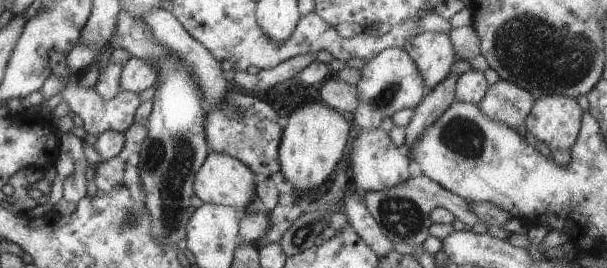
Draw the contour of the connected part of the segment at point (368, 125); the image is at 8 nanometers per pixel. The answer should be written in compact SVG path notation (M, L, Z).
M388 47L381 50L368 60L361 70L362 74L355 84L358 104L354 112L351 112L353 125L360 128L361 132L376 129L382 118L391 117L397 110L415 108L426 93L418 68L403 48Z

